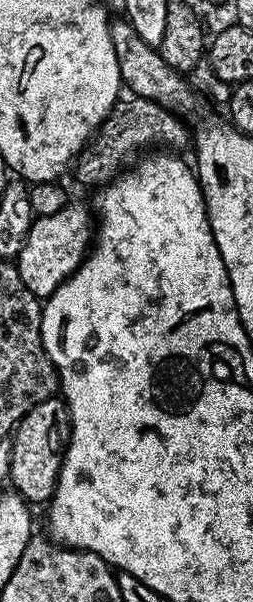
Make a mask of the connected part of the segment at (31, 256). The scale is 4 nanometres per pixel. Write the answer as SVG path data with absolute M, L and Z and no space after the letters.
M67 204L52 214L38 215L31 223L29 236L17 259L19 275L25 288L29 288L29 292L33 292L40 300L50 298L59 285L79 268L92 242L93 214L85 207Z

